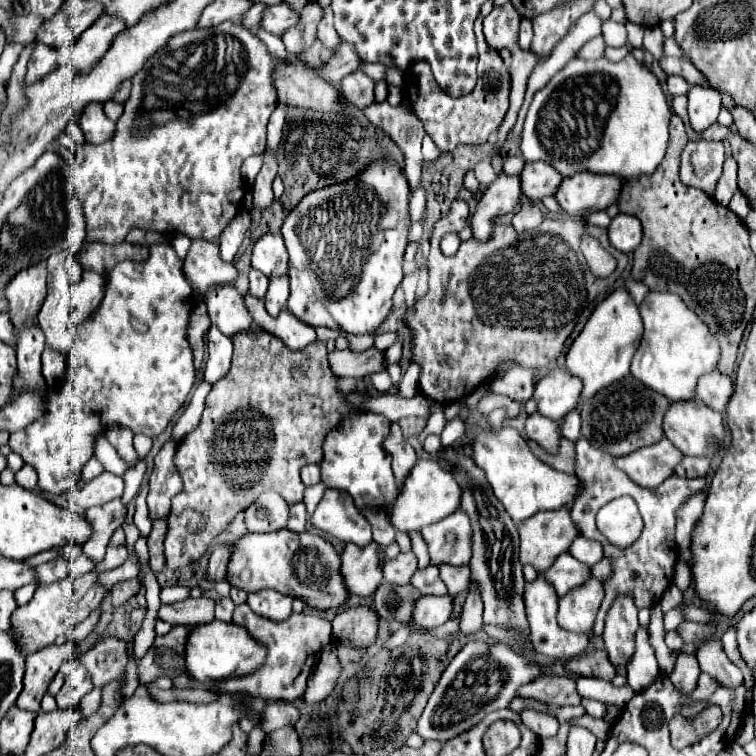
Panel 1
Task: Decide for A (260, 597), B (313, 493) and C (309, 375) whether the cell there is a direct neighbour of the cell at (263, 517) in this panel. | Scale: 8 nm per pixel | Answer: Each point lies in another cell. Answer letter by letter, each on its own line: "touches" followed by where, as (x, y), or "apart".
A: apart
B: apart
C: touches (264, 492)

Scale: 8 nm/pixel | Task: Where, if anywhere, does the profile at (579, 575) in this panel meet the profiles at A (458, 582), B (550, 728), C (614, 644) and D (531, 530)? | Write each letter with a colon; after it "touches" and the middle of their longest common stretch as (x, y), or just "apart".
A: apart
B: apart
C: apart
D: touches (553, 562)

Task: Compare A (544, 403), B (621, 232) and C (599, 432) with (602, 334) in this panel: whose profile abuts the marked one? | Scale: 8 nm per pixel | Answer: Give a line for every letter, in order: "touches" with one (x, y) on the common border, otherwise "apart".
A: touches (577, 378)
B: apart
C: touches (606, 386)

